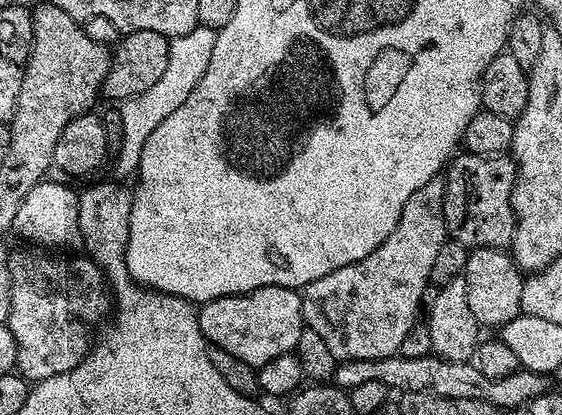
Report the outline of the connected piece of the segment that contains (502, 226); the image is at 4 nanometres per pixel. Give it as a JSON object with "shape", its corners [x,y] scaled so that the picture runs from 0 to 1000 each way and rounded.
{"shape":[[[810,373],[790,407],[794,463],[786,470],[786,513],[799,576],[833,602],[906,600],[915,571],[915,508],[907,480],[916,422],[915,390],[906,373]]]}

